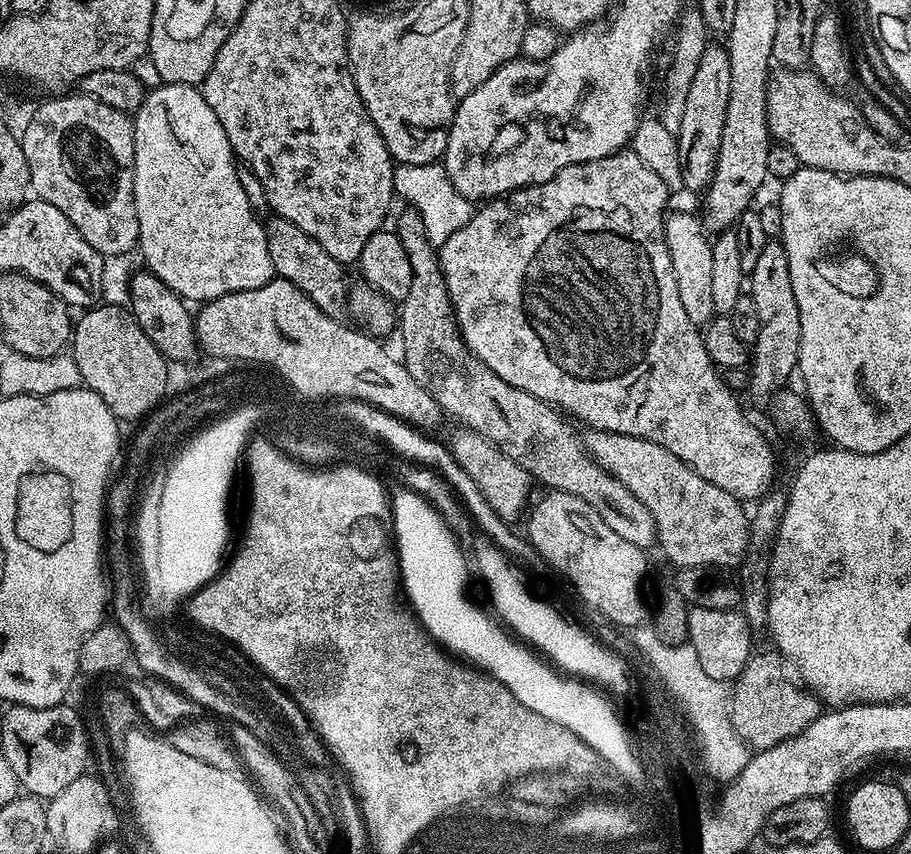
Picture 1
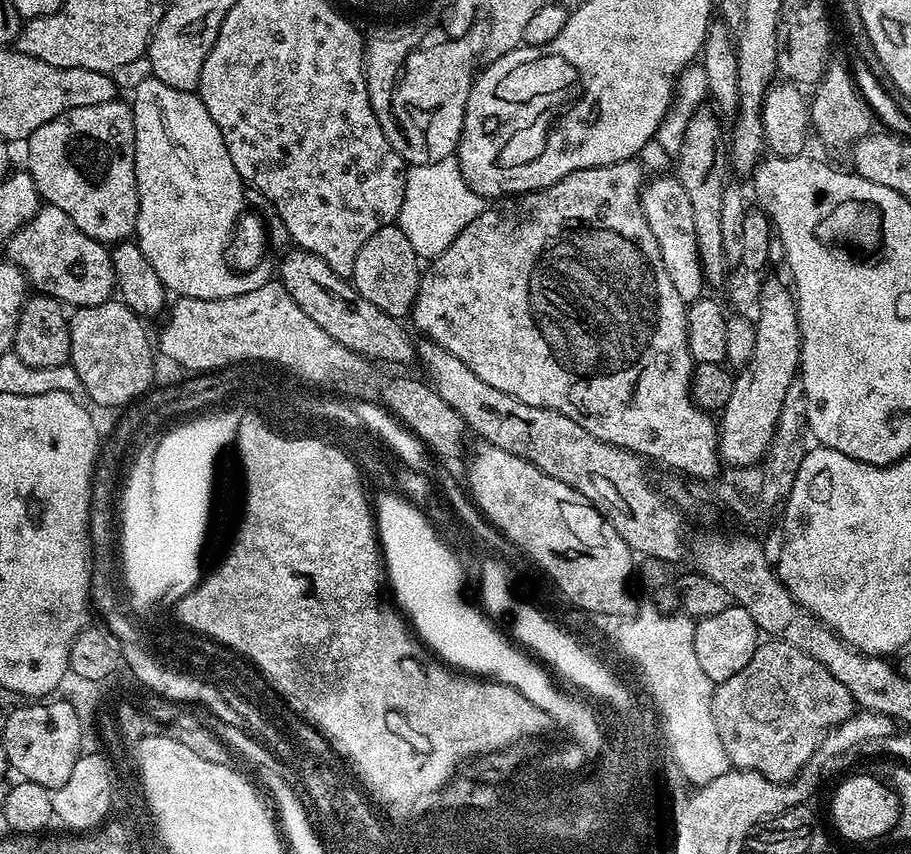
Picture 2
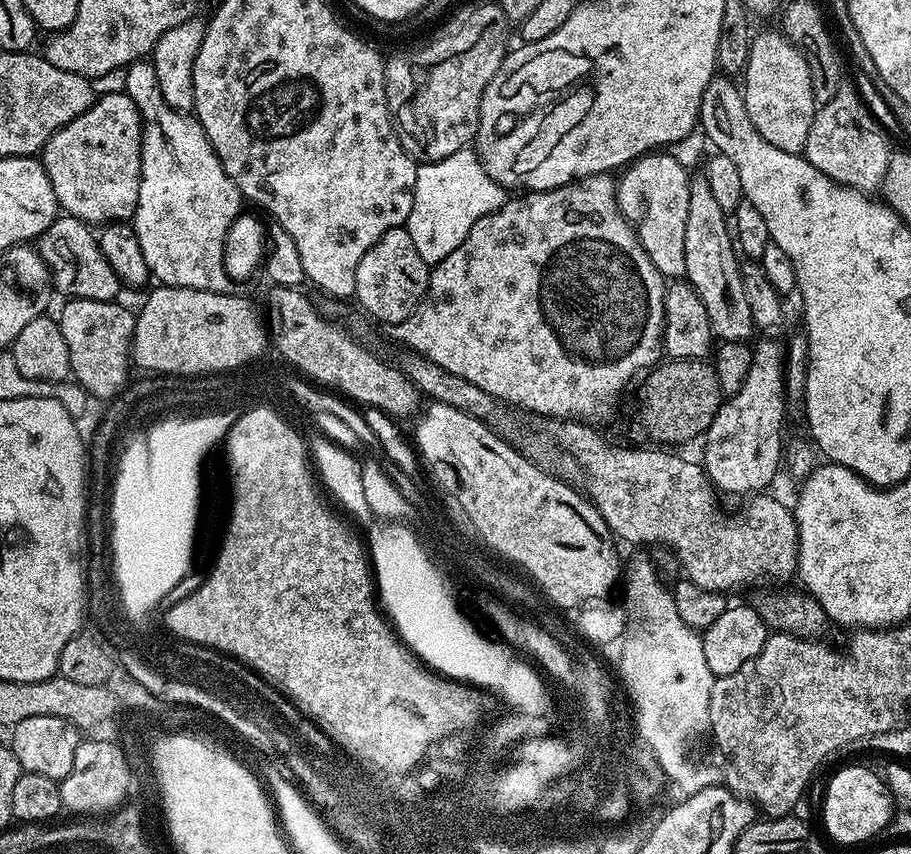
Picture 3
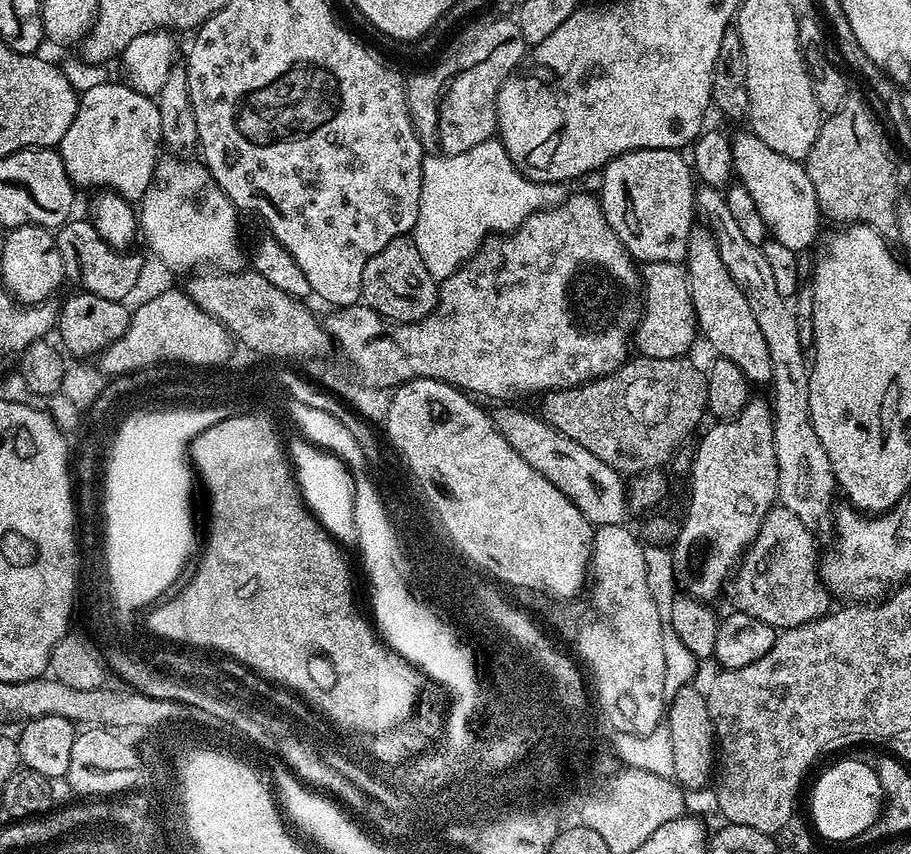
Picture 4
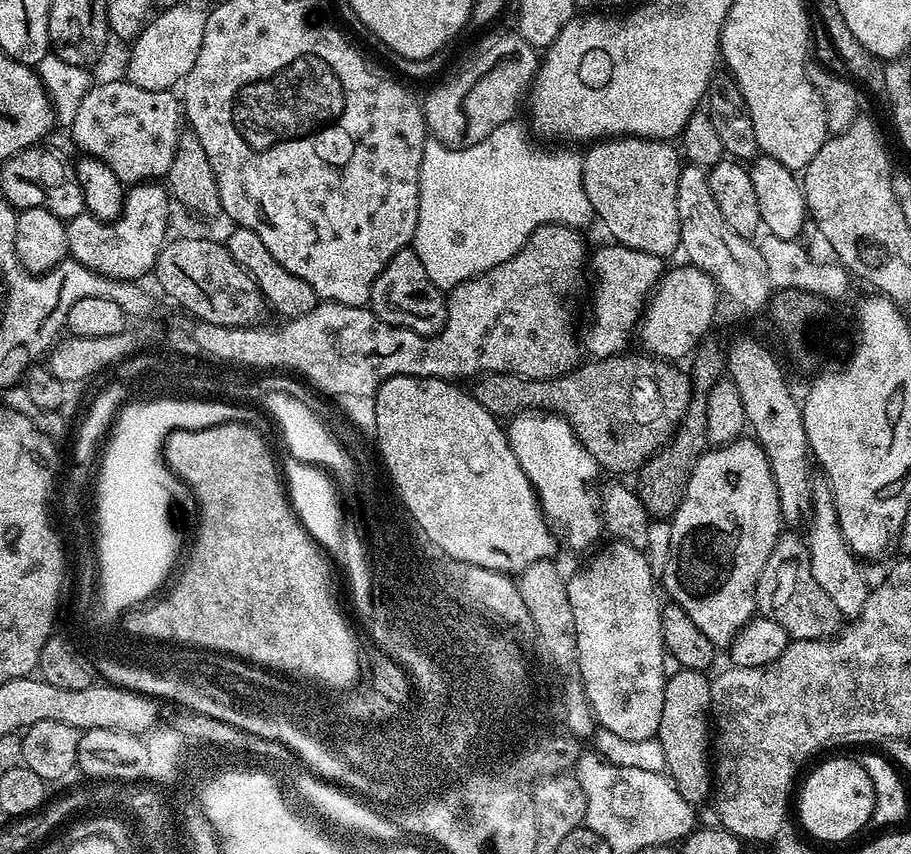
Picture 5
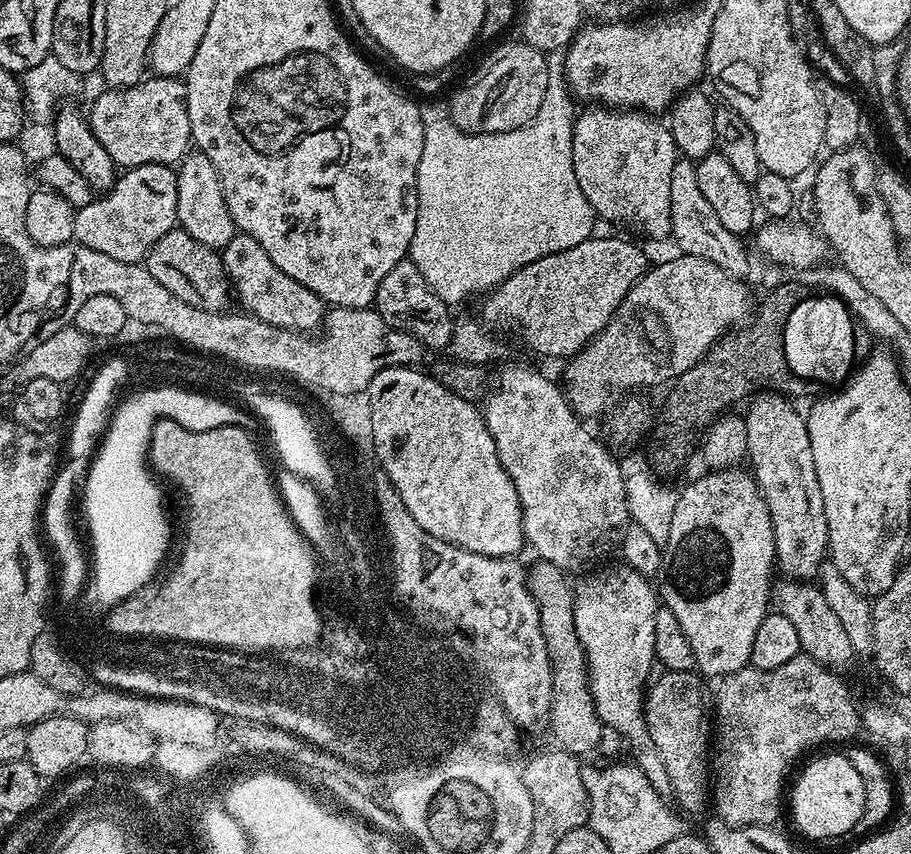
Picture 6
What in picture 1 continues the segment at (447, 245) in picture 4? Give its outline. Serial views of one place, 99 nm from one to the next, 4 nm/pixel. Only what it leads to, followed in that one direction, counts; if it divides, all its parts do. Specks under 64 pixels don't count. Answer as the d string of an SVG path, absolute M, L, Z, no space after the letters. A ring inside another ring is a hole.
M443 163L435 164L396 164L394 167L395 195L405 200L411 211L422 218L422 226L426 228L426 238L434 245L441 245L450 238L450 234L462 230L466 222L470 222L474 211L473 201L458 194L454 190L454 182L446 174Z

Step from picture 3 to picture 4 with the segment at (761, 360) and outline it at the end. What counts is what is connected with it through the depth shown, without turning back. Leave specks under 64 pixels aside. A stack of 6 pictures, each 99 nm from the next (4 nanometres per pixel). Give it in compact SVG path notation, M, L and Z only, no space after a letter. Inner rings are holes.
M749 399L733 420L722 420L713 425L696 448L696 457L692 460L692 497L688 500L688 517L683 517L680 533L671 547L679 591L705 602L715 601L715 596L723 588L725 591L730 577L760 532L766 514L777 503L778 490L778 458L774 454L771 403L767 399Z

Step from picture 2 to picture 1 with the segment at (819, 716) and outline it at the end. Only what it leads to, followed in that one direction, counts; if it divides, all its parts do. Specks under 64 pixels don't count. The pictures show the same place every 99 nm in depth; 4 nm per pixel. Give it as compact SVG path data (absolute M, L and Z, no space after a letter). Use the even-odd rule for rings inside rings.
M757 651L749 658L748 665L742 670L740 677L731 685L728 716L732 719L734 730L749 749L759 750L778 746L782 741L792 739L802 730L806 730L806 726L810 726L810 722L814 722L822 711L821 701L815 695L805 691L803 687L796 688L797 681L784 676L784 668L780 663L782 663L781 657L775 651Z

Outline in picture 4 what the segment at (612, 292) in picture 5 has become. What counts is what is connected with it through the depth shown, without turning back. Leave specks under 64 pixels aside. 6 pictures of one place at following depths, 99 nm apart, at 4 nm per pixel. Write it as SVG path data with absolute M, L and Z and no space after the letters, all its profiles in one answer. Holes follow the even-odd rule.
M654 262L642 268L642 315L634 333L634 348L637 353L650 358L687 357L692 351L692 343L698 340L696 311L688 289L688 273L683 263Z

